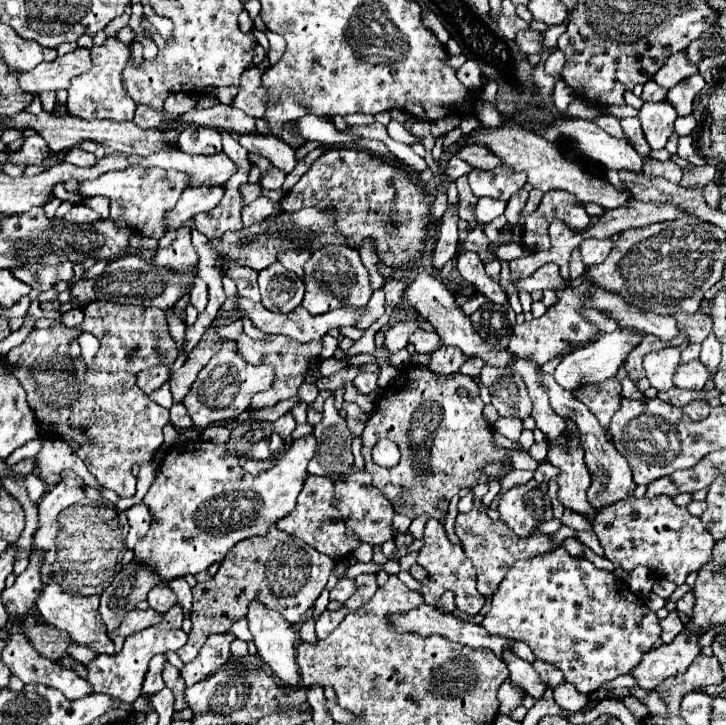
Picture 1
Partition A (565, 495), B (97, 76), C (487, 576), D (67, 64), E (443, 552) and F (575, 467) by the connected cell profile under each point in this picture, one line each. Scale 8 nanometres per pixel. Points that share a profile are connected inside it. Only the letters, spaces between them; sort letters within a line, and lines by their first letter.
A F
B
C
D
E

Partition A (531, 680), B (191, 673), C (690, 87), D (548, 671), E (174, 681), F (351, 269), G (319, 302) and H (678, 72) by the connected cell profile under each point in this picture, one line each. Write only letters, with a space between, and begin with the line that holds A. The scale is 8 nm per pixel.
A
B
C
D
E
F G
H

